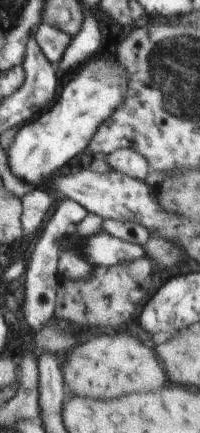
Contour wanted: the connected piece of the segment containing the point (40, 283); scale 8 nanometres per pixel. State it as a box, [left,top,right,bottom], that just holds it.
[21,200,88,334]

